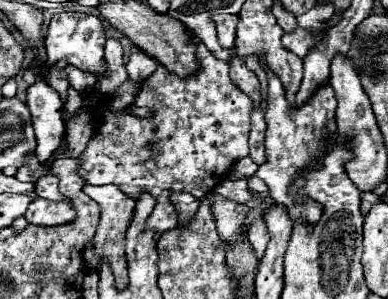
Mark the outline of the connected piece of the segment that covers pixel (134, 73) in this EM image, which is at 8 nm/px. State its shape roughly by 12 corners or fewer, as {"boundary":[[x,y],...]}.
{"boundary":[[131,49],[127,67],[129,79],[141,83],[155,71],[159,63]]}

